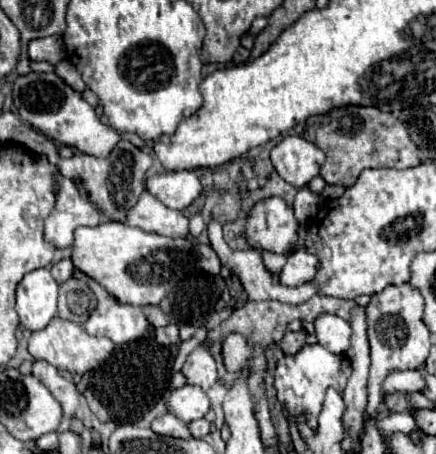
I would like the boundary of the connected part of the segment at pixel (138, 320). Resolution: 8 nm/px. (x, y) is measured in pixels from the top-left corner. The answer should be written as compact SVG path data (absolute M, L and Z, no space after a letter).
M75 272L73 276L85 280L97 296L97 310L83 324L83 328L91 336L107 336L115 344L127 344L127 342L143 336L149 322L145 320L145 314L139 306L119 302L101 284L97 284L95 280L91 280L89 276L85 276L81 272Z

